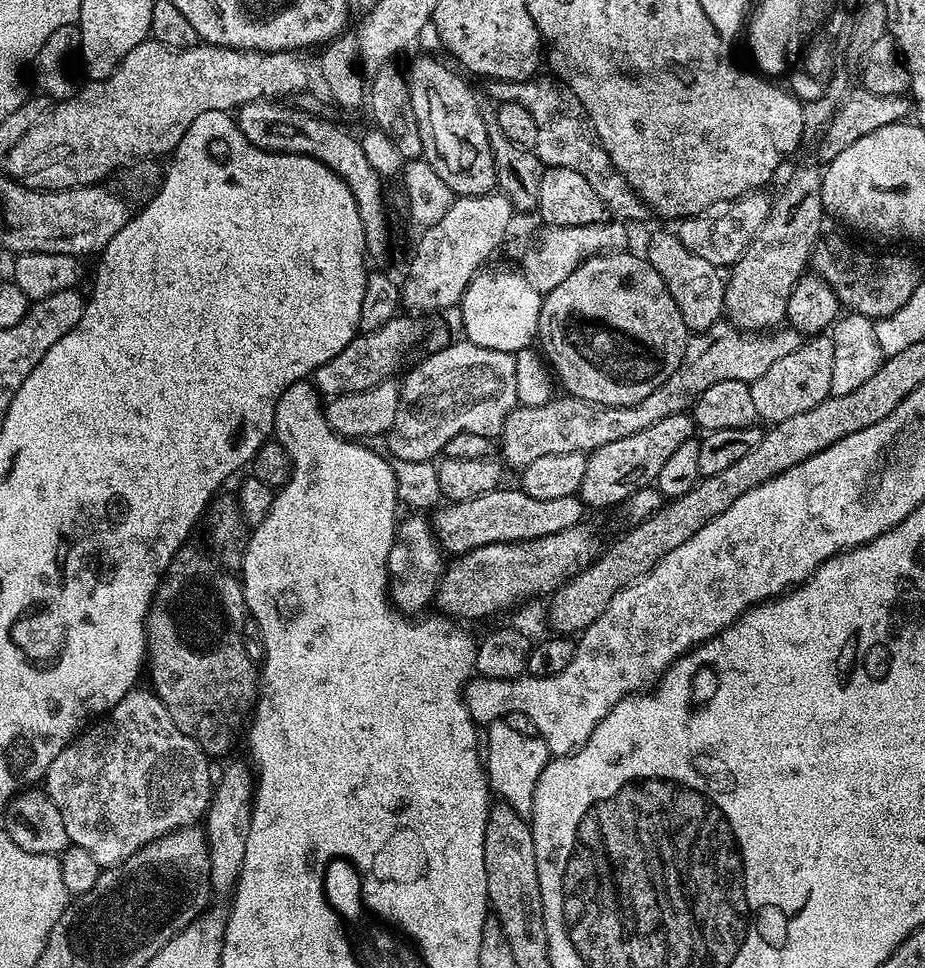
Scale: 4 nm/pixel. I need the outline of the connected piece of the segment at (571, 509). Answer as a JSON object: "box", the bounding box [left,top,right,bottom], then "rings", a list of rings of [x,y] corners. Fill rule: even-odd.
{"box":[430,486,586,554],"rings":[[[501,486],[478,498],[441,503],[431,513],[430,523],[441,549],[445,553],[459,554],[478,546],[513,544],[519,540],[546,538],[546,534],[570,530],[585,519],[584,512],[586,508],[581,504],[579,495],[539,500],[530,498],[530,494],[520,491],[519,487]]]}

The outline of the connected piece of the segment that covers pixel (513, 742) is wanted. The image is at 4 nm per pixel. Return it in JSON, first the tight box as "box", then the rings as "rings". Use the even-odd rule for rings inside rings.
{"box":[482,719,550,818],"rings":[[[507,719],[496,720],[487,725],[488,741],[482,744],[482,763],[488,773],[488,787],[496,792],[505,803],[511,805],[518,814],[528,818],[532,815],[534,790],[538,786],[538,778],[548,765],[550,753],[548,744],[540,735],[521,734],[508,725]]]}

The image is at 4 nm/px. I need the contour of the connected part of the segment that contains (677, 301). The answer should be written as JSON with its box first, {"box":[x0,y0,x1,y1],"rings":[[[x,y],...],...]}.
{"box":[646,231,725,333],"rings":[[[675,231],[656,232],[648,240],[646,259],[666,282],[670,290],[670,298],[674,298],[674,306],[678,306],[678,314],[682,314],[682,322],[686,322],[689,333],[706,332],[725,315],[724,285],[725,277],[721,269],[710,262],[698,258],[698,254],[690,254],[686,246],[676,237]]]}

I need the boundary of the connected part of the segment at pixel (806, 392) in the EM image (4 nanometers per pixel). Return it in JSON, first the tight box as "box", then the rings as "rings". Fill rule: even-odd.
{"box":[750,335,834,425],"rings":[[[831,335],[807,337],[800,343],[798,350],[786,354],[786,358],[778,358],[778,362],[774,362],[774,366],[770,366],[762,378],[750,384],[750,399],[754,402],[757,417],[773,425],[786,418],[794,418],[794,414],[806,414],[806,410],[818,406],[818,402],[832,395],[830,378],[833,371],[834,342]]]}

